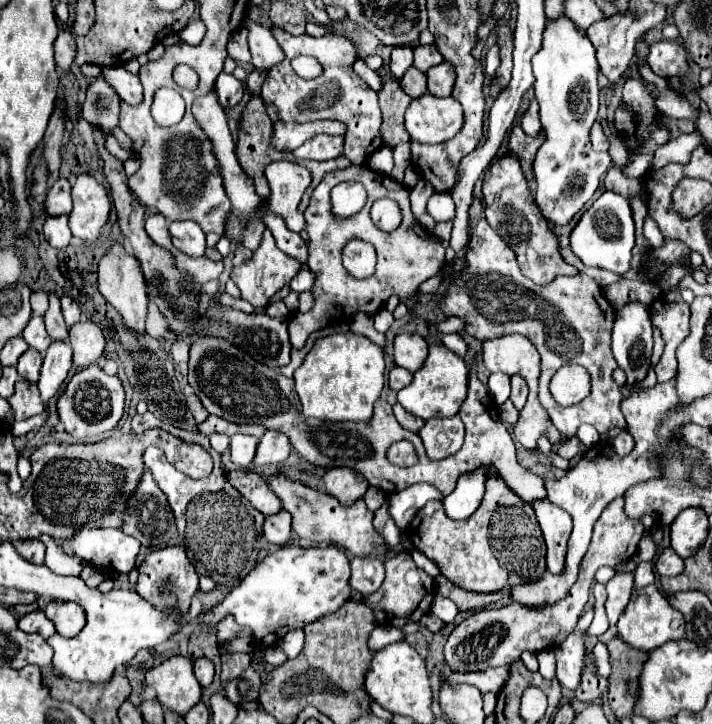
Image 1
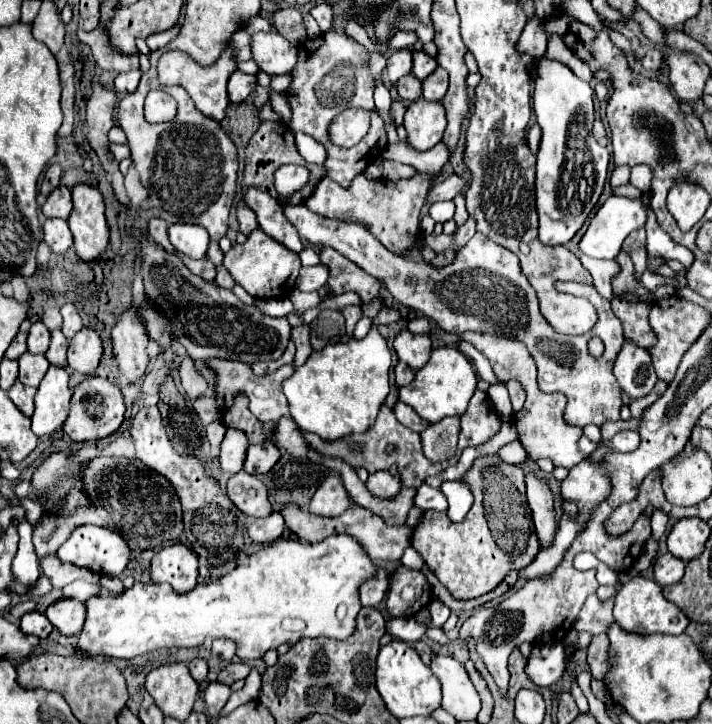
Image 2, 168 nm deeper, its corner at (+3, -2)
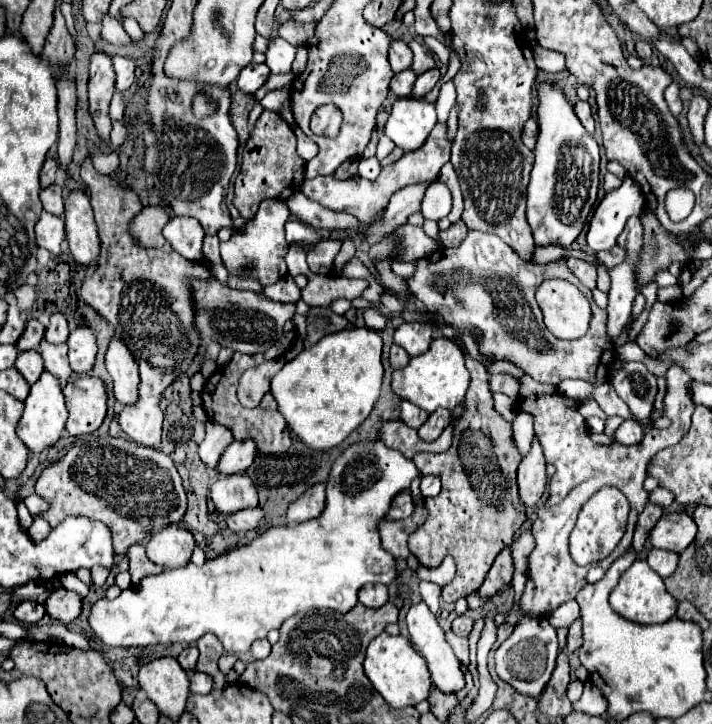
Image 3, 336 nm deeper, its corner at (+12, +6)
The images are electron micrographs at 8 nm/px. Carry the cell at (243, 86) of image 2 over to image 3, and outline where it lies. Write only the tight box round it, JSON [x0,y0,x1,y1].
[238,63,270,93]

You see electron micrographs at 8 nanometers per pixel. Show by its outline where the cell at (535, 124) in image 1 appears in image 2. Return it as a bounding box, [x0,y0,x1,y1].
[527,125,541,153]

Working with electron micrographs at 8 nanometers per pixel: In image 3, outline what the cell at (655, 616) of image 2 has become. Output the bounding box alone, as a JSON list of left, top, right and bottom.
[610,561,674,625]

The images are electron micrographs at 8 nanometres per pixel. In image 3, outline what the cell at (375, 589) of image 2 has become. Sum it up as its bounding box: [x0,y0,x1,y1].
[358,585,388,609]

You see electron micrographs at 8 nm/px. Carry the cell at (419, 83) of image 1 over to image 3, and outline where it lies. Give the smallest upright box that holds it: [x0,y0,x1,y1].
[390,69,416,97]

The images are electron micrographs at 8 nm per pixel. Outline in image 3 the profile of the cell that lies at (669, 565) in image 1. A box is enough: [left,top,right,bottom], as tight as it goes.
[648,549,678,577]

